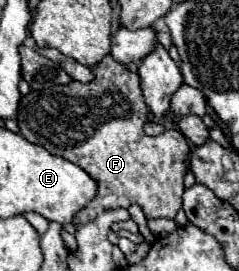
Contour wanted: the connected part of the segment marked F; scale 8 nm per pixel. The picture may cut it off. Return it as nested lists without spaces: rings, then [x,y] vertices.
[[[107,55],[97,69],[93,69],[95,81],[91,83],[79,83],[71,81],[69,85],[55,85],[45,91],[29,91],[19,101],[17,111],[17,125],[21,129],[21,135],[29,141],[45,147],[49,153],[65,157],[67,161],[73,161],[75,165],[81,165],[99,185],[97,197],[77,213],[75,225],[89,223],[93,217],[103,213],[105,209],[117,209],[117,207],[129,207],[131,203],[137,203],[147,211],[149,219],[175,219],[177,211],[181,209],[181,195],[183,195],[183,177],[187,173],[187,161],[191,155],[189,141],[179,131],[165,131],[157,137],[147,137],[143,131],[143,125],[147,121],[149,109],[145,105],[143,93],[141,93],[141,79],[137,73],[129,71],[127,65],[115,61],[111,55]]]

